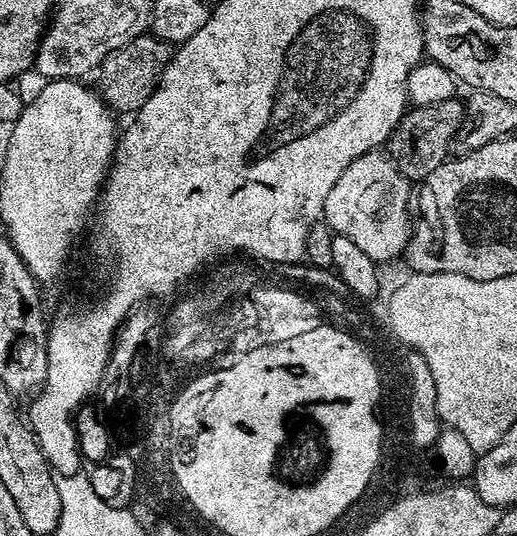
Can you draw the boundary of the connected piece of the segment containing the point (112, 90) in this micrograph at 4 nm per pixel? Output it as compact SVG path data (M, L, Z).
M152 35L136 37L131 43L111 51L111 55L102 59L95 73L96 92L101 94L102 101L114 114L136 114L137 110L143 107L143 103L147 103L147 99L153 93L153 88L157 86L157 78L160 77L163 68L161 57L172 58L174 52L174 46L168 41L160 41L158 37Z

